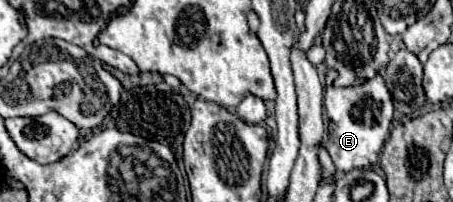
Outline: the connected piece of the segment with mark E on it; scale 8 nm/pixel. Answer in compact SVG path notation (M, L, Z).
M382 71L376 73L372 81L364 81L364 85L352 87L352 89L338 89L332 87L336 73L326 73L326 99L324 107L328 113L328 141L326 149L338 169L338 173L346 173L352 169L372 167L378 161L380 149L384 145L384 139L390 133L390 121L392 121L392 99L384 85Z

